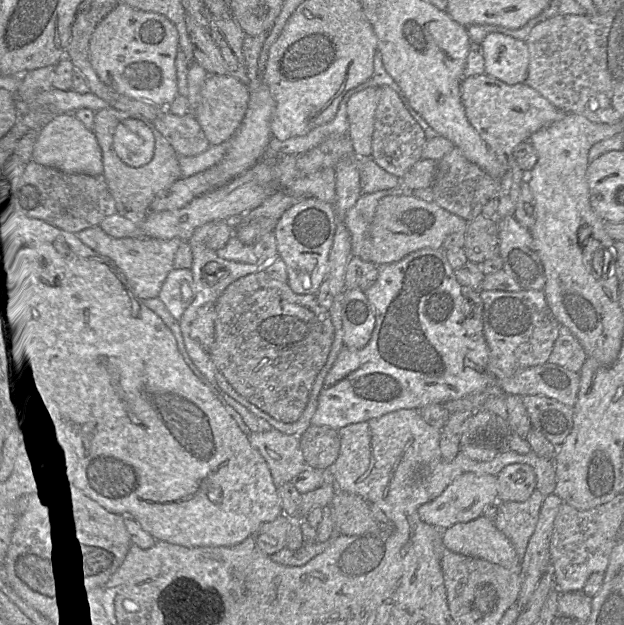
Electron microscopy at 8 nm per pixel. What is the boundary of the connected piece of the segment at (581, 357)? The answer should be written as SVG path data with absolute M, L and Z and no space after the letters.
M561 325L548 361L580 372L587 358L588 355L578 339L567 327Z

